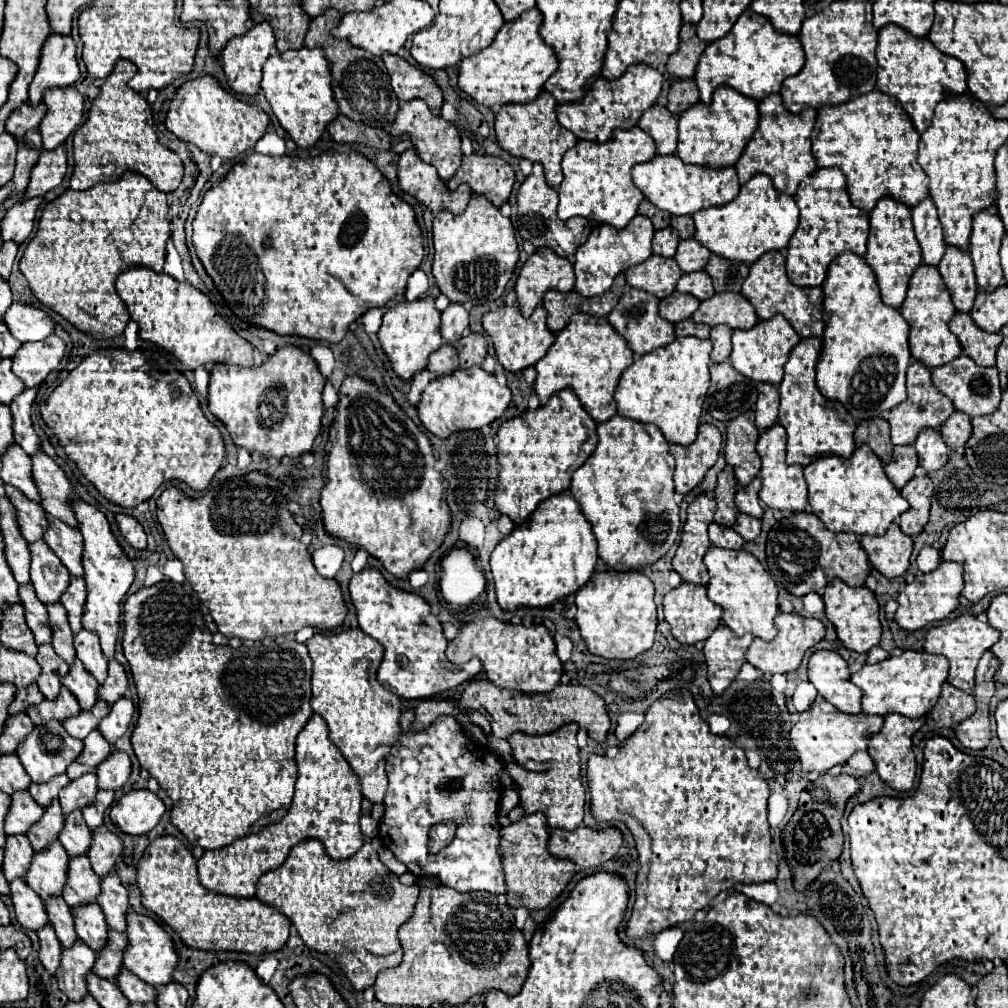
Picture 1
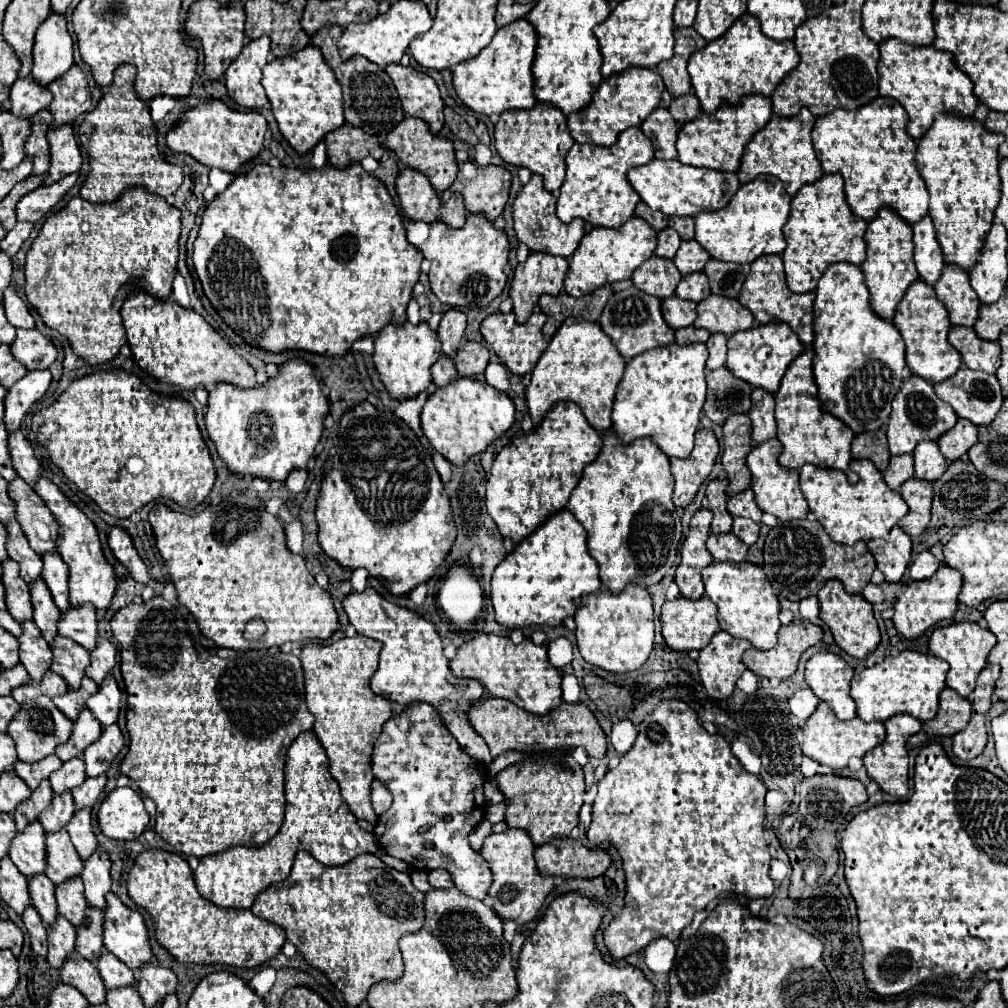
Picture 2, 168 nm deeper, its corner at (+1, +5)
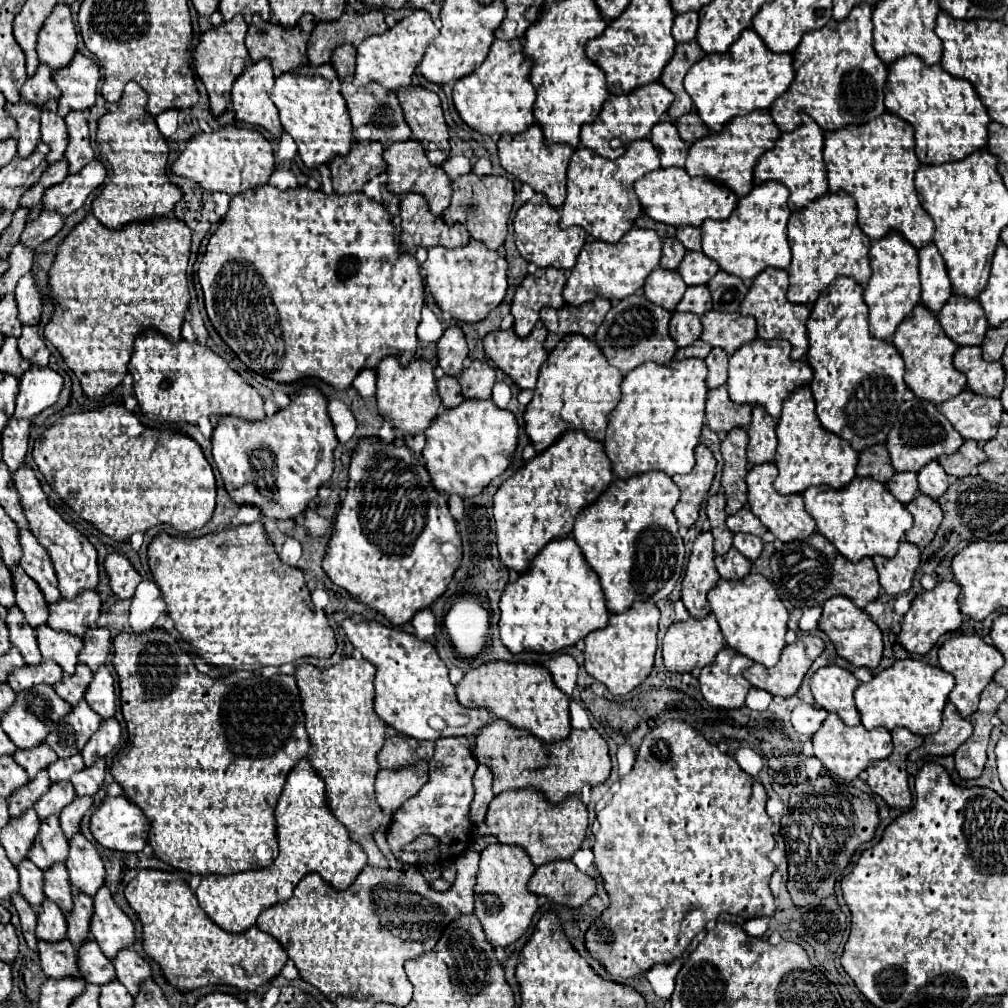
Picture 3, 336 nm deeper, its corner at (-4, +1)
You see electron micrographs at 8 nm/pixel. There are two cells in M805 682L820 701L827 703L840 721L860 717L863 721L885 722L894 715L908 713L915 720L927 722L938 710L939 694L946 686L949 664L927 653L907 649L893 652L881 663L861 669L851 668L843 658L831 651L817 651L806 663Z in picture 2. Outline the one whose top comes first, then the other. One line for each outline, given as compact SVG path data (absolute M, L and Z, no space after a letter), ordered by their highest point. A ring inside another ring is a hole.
M817 651L806 663L805 682L820 701L827 703L840 721L857 717L856 703L851 698L850 684L855 669L831 651Z
M909 649L893 652L876 665L866 664L855 670L850 684L850 694L855 700L858 717L866 722L885 722L894 715L908 713L921 722L933 719L938 710L939 694L946 686L949 669L944 659L928 652L924 654Z

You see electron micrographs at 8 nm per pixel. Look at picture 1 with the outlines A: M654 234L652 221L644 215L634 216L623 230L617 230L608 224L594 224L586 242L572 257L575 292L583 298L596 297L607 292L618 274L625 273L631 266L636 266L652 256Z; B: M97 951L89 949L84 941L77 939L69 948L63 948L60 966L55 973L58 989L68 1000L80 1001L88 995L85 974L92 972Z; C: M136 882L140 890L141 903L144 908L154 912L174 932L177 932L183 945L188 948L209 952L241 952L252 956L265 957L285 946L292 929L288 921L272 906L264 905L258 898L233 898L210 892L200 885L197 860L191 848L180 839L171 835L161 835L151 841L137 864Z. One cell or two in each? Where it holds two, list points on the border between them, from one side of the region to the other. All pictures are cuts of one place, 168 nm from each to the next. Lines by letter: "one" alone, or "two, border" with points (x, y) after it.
A: one
B: one
C: one

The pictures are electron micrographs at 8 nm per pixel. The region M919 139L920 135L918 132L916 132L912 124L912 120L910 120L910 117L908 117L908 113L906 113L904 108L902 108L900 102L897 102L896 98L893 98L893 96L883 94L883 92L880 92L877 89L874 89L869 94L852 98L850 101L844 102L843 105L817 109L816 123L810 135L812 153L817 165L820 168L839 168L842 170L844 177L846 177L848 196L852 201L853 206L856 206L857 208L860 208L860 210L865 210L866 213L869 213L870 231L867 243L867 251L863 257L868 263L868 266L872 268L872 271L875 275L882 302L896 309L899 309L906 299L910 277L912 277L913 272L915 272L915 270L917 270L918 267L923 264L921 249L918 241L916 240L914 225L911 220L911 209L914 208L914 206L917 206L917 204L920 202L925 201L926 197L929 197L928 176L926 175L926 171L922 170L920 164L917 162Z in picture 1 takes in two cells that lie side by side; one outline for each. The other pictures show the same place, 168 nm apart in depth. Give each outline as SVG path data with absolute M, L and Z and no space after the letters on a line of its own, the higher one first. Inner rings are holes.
M874 89L869 94L852 98L843 105L817 109L817 118L810 135L814 159L820 168L839 168L846 177L847 192L853 206L870 213L882 198L895 198L910 209L929 197L929 179L917 162L920 135L908 113L893 96Z
M885 197L869 213L870 231L864 260L872 268L884 304L899 309L906 299L910 277L922 265L921 249L916 240L909 206Z

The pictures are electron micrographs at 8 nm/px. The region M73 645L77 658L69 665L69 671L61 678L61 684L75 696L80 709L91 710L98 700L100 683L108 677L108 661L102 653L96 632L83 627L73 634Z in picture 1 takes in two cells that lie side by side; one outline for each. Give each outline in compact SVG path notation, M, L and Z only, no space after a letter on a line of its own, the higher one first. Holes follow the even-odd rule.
M85 629L73 634L73 645L76 650L76 656L83 662L88 672L92 673L99 683L104 682L108 677L108 661L102 653L99 637L96 632Z
M78 658L69 665L68 673L61 678L61 684L75 696L82 710L91 710L98 700L97 691L100 683L92 676L92 673L86 670L83 662Z

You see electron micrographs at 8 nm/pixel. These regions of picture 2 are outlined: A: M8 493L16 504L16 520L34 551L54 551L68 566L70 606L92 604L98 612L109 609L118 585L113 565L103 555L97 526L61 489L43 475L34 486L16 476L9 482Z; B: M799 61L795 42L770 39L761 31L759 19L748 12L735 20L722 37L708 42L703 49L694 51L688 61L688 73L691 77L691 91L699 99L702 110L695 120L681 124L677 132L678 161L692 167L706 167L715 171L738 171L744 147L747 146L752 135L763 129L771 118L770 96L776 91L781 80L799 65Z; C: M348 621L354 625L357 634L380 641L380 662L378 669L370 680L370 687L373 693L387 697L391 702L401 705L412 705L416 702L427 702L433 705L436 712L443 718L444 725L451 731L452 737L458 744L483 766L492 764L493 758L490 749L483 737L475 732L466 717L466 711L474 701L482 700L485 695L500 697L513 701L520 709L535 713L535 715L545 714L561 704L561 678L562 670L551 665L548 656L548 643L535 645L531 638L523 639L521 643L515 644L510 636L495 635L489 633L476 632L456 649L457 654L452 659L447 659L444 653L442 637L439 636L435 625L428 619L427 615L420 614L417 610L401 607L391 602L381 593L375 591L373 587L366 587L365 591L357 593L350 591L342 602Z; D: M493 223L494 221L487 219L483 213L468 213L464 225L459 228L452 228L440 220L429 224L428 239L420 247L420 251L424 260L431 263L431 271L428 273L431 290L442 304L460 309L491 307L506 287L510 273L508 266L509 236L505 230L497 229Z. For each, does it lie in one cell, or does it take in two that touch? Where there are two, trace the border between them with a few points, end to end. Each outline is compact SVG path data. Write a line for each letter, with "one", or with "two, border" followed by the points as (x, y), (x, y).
A: two, border (32, 486), (33, 490), (55, 517), (58, 525), (58, 537), (55, 547), (58, 552)
B: two, border (769, 97), (760, 93), (748, 94), (736, 103), (724, 102), (713, 112), (702, 110)
C: two, border (450, 660), (448, 667), (453, 673), (457, 676), (475, 678), (482, 685), (486, 694)
D: one

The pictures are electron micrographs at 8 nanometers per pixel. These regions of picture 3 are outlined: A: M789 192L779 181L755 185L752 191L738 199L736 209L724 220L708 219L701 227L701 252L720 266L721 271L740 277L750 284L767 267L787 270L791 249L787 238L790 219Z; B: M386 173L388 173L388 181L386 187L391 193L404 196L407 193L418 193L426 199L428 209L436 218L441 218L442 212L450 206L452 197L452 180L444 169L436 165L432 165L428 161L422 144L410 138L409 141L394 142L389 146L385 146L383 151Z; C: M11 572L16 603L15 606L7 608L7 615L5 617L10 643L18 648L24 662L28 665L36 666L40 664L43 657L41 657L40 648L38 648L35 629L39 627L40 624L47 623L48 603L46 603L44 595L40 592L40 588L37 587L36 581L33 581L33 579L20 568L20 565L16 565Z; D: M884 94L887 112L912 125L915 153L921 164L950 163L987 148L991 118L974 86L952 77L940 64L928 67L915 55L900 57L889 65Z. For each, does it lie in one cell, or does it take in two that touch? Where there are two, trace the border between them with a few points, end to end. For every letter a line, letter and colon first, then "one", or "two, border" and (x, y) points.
A: one
B: one
C: two, border (16, 605), (24, 619), (34, 630)
D: one

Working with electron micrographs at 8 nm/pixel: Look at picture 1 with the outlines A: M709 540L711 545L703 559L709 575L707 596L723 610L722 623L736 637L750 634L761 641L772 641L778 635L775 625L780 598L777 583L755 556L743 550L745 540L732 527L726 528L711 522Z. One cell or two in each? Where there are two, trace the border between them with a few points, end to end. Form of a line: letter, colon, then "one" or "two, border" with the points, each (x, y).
A: two, border (711, 545), (727, 549), (742, 549)

